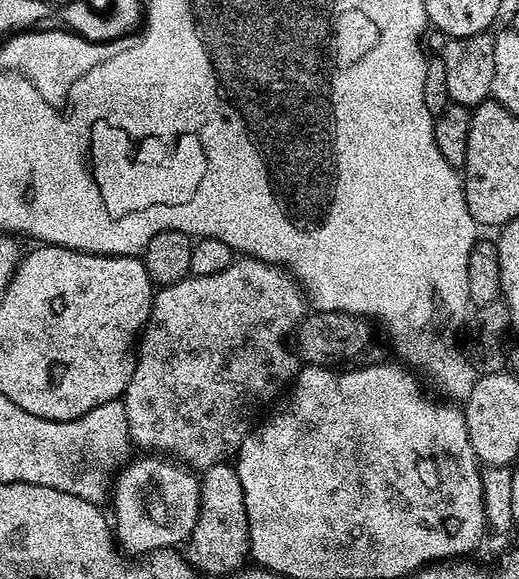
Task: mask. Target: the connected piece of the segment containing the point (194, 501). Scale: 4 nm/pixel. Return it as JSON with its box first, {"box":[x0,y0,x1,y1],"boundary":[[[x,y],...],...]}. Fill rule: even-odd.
{"box":[112,454,200,554],"boundary":[[[156,454],[141,456],[144,457],[134,461],[117,478],[116,493],[112,496],[112,512],[116,515],[114,536],[119,547],[128,554],[147,554],[157,548],[179,545],[179,540],[180,543],[187,541],[188,535],[194,530],[200,509],[200,482],[195,471],[171,458],[161,458]],[[152,492],[160,496],[164,503],[164,520],[152,517],[152,508],[148,505]]]}

